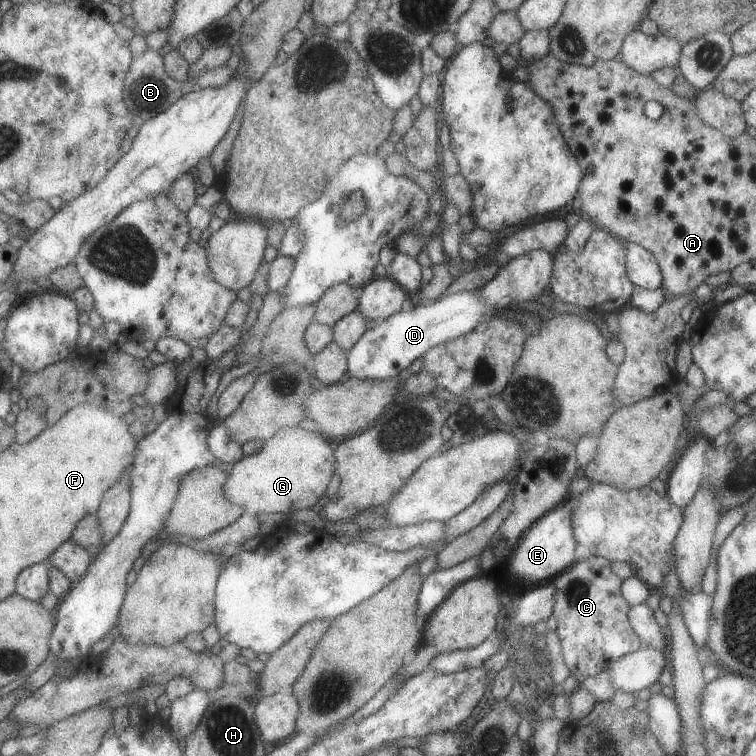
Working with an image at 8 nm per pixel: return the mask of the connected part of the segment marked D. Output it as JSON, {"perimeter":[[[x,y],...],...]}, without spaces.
{"perimeter":[[[541,249],[515,257],[506,266],[500,266],[498,274],[480,289],[459,291],[445,295],[440,301],[420,303],[411,312],[400,312],[384,320],[364,334],[360,343],[349,352],[350,375],[363,380],[397,378],[432,348],[470,333],[484,324],[488,317],[516,310],[516,304],[536,300],[536,296],[548,292],[553,272],[553,256],[554,254]]]}

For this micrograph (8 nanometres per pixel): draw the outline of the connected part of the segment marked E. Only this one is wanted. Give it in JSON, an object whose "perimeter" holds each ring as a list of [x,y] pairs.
{"perimeter":[[[561,504],[546,515],[543,515],[529,530],[526,530],[519,539],[518,545],[508,557],[507,565],[512,575],[520,582],[528,584],[542,584],[551,582],[554,576],[558,577],[566,566],[575,560],[574,550],[578,545],[575,542],[570,508]]]}

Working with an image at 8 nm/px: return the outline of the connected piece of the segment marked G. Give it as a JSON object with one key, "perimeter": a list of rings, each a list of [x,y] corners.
{"perimeter":[[[298,427],[284,428],[267,442],[263,452],[244,458],[233,468],[226,484],[227,498],[256,515],[290,515],[306,508],[320,508],[334,474],[339,471],[336,452],[336,444],[320,432]]]}

